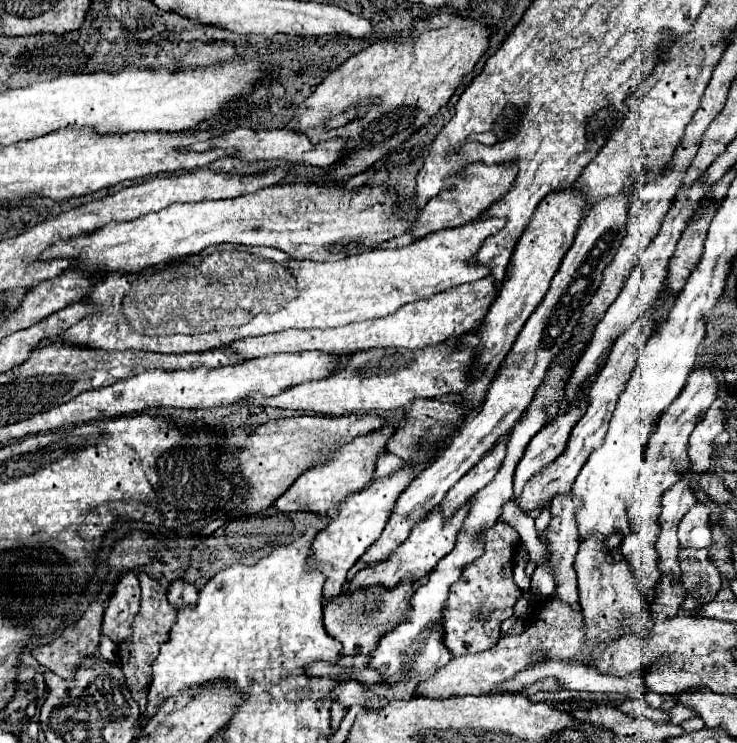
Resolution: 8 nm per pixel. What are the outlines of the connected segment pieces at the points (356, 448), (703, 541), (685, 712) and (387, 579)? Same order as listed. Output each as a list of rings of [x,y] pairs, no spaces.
[[[387,425],[381,431],[373,431],[369,435],[357,437],[351,443],[345,443],[329,453],[331,461],[327,465],[313,467],[305,471],[277,501],[275,507],[279,511],[307,511],[307,513],[317,513],[317,515],[331,515],[339,509],[339,505],[355,491],[361,491],[363,485],[369,485],[375,477],[375,465],[379,455],[385,455],[385,441],[389,439],[395,431],[395,425]]]
[[[697,501],[697,505],[681,519],[679,543],[681,547],[691,549],[703,549],[711,545],[711,509],[703,507],[703,501]]]
[[[677,703],[671,711],[669,711],[669,719],[673,721],[673,723],[681,723],[681,721],[685,721],[685,719],[691,719],[691,717],[695,717],[697,713],[693,711],[693,709],[689,709],[689,707],[685,707],[683,703]]]
[[[465,503],[451,519],[443,519],[441,507],[433,509],[433,511],[427,515],[427,519],[419,521],[419,523],[413,527],[409,539],[397,549],[397,553],[393,553],[387,561],[381,561],[381,563],[377,563],[377,565],[371,565],[371,567],[359,571],[359,573],[351,579],[349,587],[355,589],[355,591],[357,591],[357,589],[365,589],[365,587],[373,587],[373,585],[381,585],[383,589],[391,589],[391,587],[397,587],[397,585],[401,585],[401,583],[405,583],[405,581],[419,581],[419,579],[423,579],[425,575],[429,575],[429,573],[435,569],[437,561],[443,559],[443,557],[455,547],[455,537],[457,537],[459,529],[461,529],[461,525],[463,525],[463,521],[465,521],[467,509],[469,509],[469,505]]]

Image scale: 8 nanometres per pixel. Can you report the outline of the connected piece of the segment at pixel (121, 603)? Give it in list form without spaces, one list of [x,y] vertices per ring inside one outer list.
[[[127,571],[117,583],[115,593],[105,607],[101,633],[107,635],[113,643],[127,641],[131,637],[133,617],[139,613],[139,601],[141,601],[139,579],[133,571]]]

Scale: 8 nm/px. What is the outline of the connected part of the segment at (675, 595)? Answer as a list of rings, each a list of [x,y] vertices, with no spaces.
[[[663,575],[661,587],[659,587],[659,597],[653,601],[651,609],[653,609],[653,613],[665,613],[667,617],[675,617],[677,607],[681,605],[683,597],[685,597],[685,593],[683,593],[681,581],[677,581],[677,585],[673,585],[673,581],[667,575]]]

